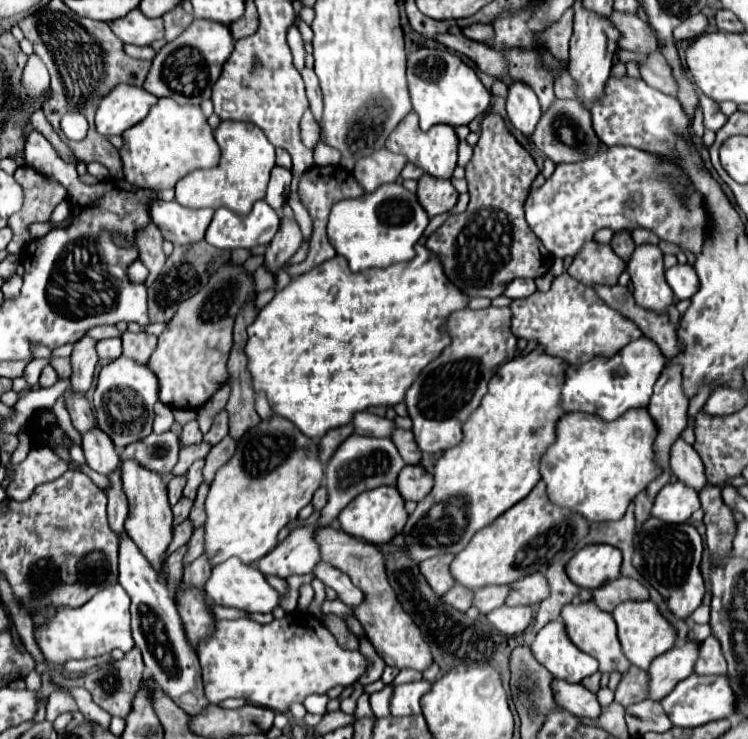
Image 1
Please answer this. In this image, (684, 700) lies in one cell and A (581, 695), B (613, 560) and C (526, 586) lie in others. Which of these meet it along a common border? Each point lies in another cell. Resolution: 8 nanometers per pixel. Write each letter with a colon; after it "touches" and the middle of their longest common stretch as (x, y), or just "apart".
A: apart
B: apart
C: apart

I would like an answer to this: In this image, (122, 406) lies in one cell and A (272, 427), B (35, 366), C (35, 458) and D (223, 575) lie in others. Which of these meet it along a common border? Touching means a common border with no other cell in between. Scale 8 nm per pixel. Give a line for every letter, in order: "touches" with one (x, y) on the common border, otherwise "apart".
A: apart
B: apart
C: apart
D: apart

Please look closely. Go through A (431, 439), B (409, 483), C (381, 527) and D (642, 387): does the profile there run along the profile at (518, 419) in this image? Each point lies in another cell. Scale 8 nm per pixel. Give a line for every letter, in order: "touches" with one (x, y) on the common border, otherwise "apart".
A: touches (476, 407)
B: touches (430, 489)
C: touches (404, 523)
D: touches (561, 390)

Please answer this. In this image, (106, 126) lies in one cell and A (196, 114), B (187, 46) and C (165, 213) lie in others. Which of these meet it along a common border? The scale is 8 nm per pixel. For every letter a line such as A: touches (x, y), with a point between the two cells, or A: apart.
A: touches (142, 119)
B: touches (149, 92)
C: apart

